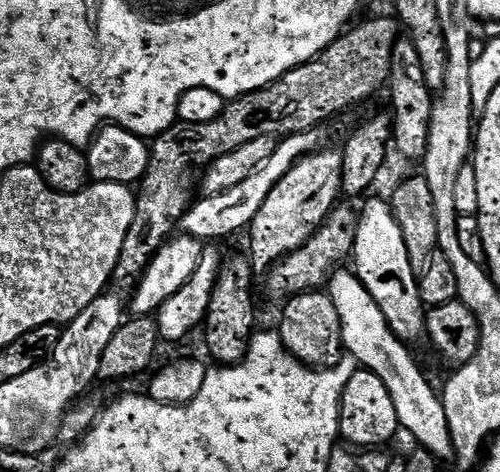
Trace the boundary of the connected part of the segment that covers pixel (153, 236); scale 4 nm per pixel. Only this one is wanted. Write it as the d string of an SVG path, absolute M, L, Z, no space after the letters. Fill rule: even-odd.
M394 16L389 17L370 18L359 26L351 25L333 44L321 50L311 62L292 68L284 76L280 76L280 80L270 82L262 90L254 90L251 94L242 94L239 98L227 101L226 110L220 112L216 120L208 120L204 124L188 124L179 120L153 139L150 146L150 163L146 169L146 175L142 177L136 190L138 211L132 220L132 228L128 228L128 236L124 240L124 248L120 252L114 278L141 279L159 250L171 240L172 235L179 229L182 217L190 211L196 201L194 173L197 172L198 166L199 170L210 166L220 156L228 152L236 152L236 148L249 144L260 136L281 139L287 134L319 129L323 125L321 122L328 121L333 114L338 114L349 106L358 106L361 102L368 101L381 86L383 89L390 81L392 48L398 43L400 37L399 19Z

